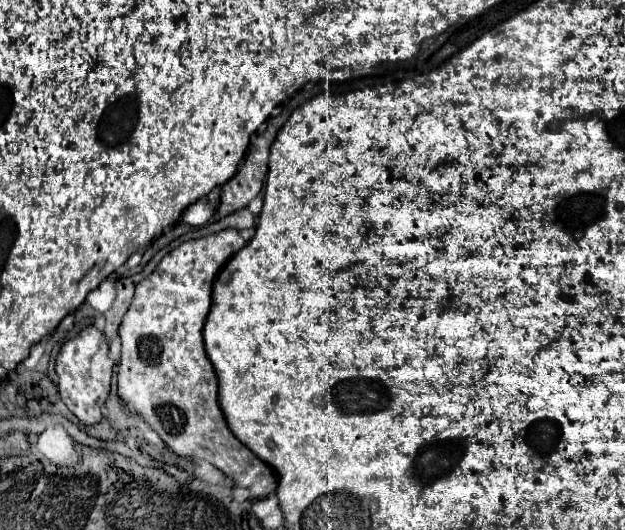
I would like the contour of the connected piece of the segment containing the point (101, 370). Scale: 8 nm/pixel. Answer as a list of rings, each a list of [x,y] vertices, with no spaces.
[[[87,327],[61,347],[55,361],[55,371],[59,377],[59,397],[67,405],[67,409],[79,419],[79,423],[87,427],[101,421],[101,409],[109,395],[113,361],[107,357],[107,351],[109,345],[103,341],[103,331],[97,327]]]

